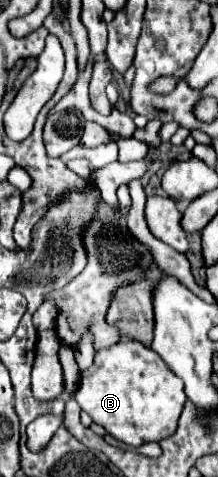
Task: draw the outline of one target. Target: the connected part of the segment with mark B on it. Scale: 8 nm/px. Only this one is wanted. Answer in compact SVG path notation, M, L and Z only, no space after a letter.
M134 339L96 351L92 367L80 373L80 385L72 397L94 423L130 447L170 437L178 429L178 419L186 403L182 379L150 347Z

